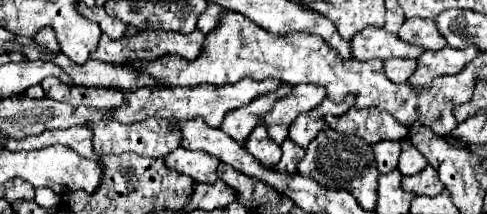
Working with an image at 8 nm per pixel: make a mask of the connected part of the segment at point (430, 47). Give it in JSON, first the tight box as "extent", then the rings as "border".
{"extent":[398,19,446,51],"border":[[[408,19],[402,25],[398,37],[410,45],[422,47],[424,51],[440,51],[446,45],[432,19]]]}

